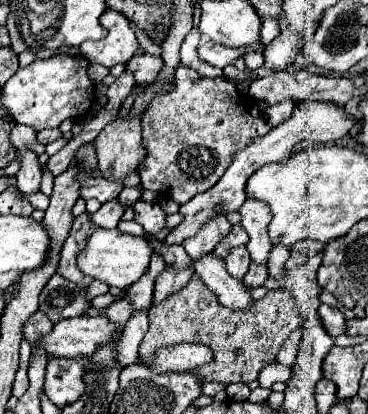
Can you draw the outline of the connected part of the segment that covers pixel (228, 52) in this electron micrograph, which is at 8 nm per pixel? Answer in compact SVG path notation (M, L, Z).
M207 41L199 47L199 55L201 59L205 59L207 63L211 63L213 67L227 67L231 65L235 59L243 57L243 55L249 52L262 52L265 45L260 41L244 48L231 48L221 45L221 43L213 43L213 41Z

